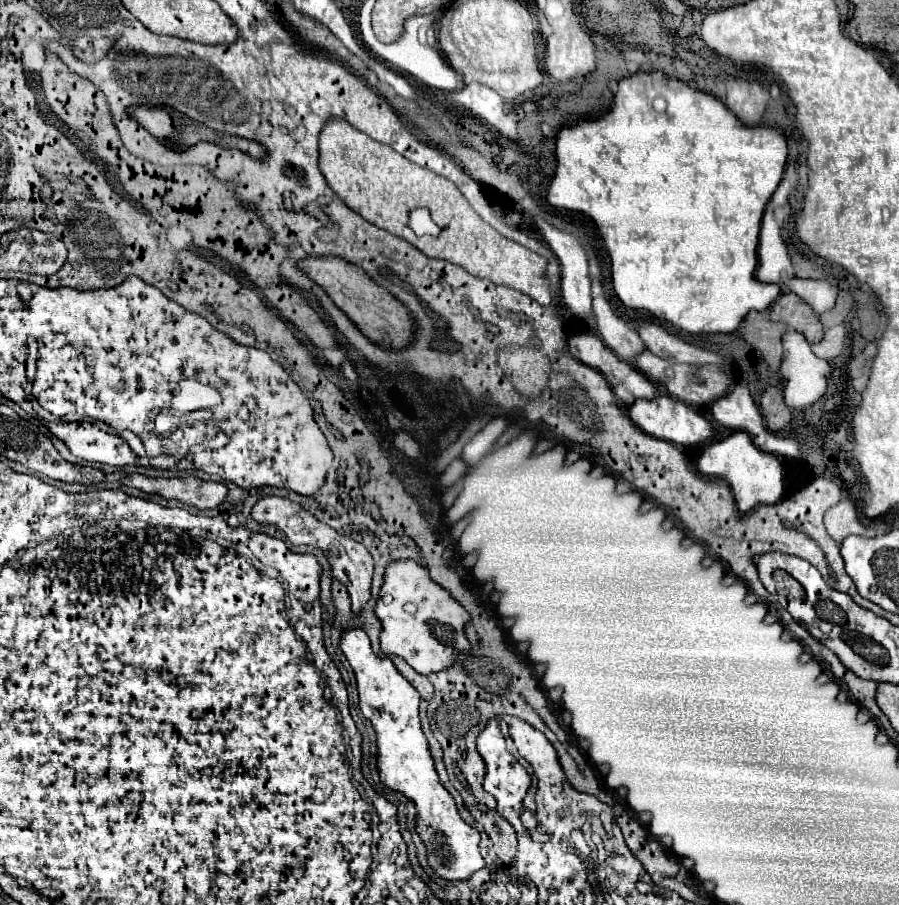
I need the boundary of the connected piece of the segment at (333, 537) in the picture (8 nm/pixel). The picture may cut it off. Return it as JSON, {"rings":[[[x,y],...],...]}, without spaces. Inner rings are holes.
{"rings":[[[303,510],[303,542],[293,542],[295,546],[299,544],[313,544],[315,548],[319,548],[325,558],[331,564],[331,574],[335,580],[339,580],[341,584],[347,586],[347,592],[351,596],[351,606],[353,612],[359,612],[363,608],[363,604],[369,600],[369,590],[371,590],[371,574],[373,574],[373,558],[369,556],[369,552],[355,540],[341,536],[339,532],[335,532],[333,528],[321,524],[311,512]]]}

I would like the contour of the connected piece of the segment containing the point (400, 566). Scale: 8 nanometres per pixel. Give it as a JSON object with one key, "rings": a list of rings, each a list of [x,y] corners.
{"rings":[[[395,560],[385,568],[375,614],[381,622],[381,652],[403,658],[415,672],[431,674],[453,664],[453,654],[467,650],[463,626],[469,620],[465,608],[447,590],[429,578],[427,568],[413,560]]]}

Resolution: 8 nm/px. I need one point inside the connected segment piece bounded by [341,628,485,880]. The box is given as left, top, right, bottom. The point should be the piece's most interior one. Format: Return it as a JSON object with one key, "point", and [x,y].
{"point":[404,762]}

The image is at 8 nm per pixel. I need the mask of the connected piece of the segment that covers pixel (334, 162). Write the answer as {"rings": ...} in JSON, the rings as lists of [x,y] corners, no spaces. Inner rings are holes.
{"rings":[[[329,118],[319,132],[319,170],[329,188],[367,222],[405,238],[429,258],[441,258],[459,264],[473,276],[487,278],[499,286],[515,288],[537,300],[541,306],[549,306],[551,292],[547,260],[529,248],[503,238],[497,230],[483,222],[459,188],[447,178],[409,162],[393,148],[375,142],[341,118]],[[403,206],[427,206],[433,220],[439,224],[447,222],[447,226],[439,236],[417,238],[411,228],[403,226]]]}

